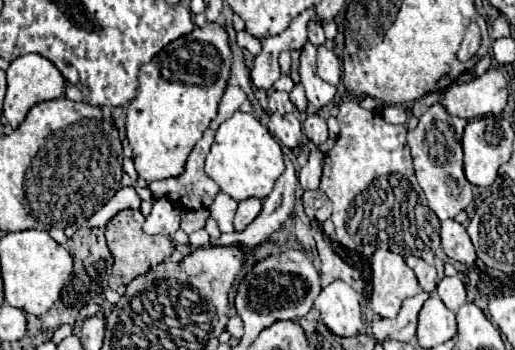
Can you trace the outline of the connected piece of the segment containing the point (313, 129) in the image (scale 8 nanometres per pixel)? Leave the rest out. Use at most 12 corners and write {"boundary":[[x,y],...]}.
{"boundary":[[307,114],[303,132],[315,146],[327,140],[327,122]]}

